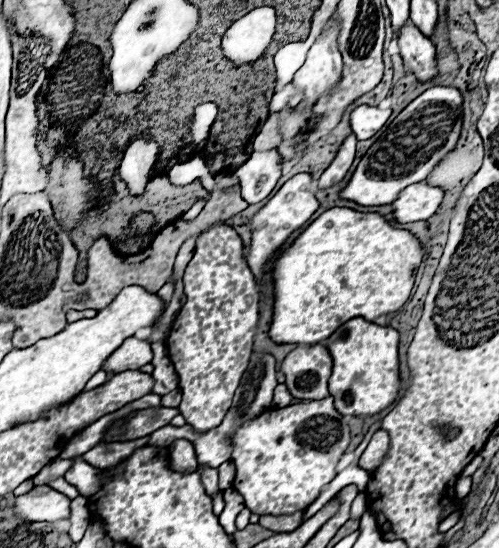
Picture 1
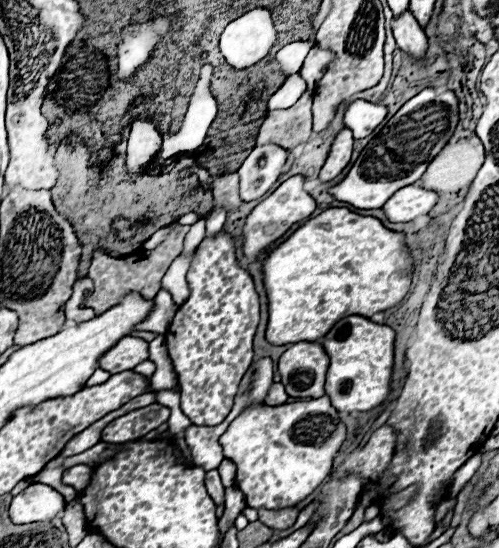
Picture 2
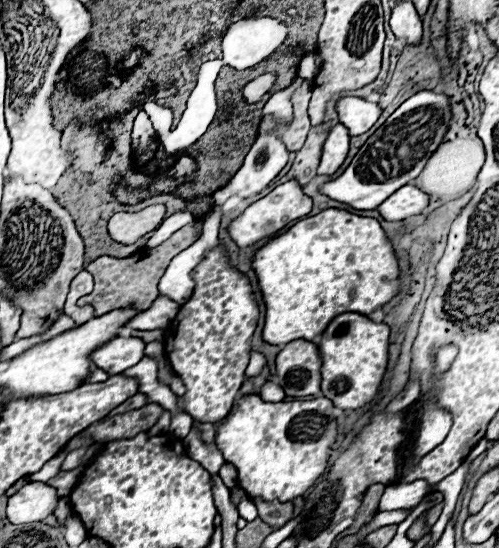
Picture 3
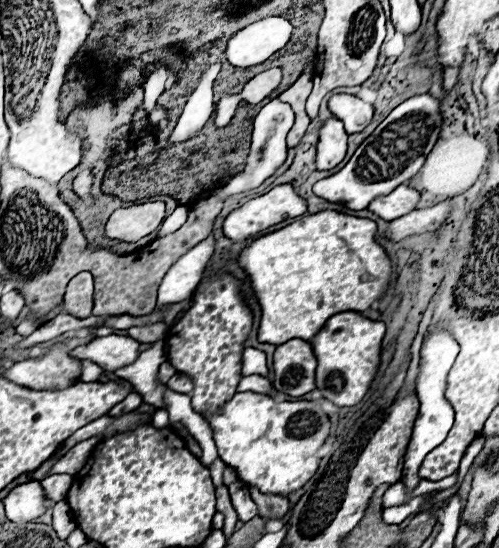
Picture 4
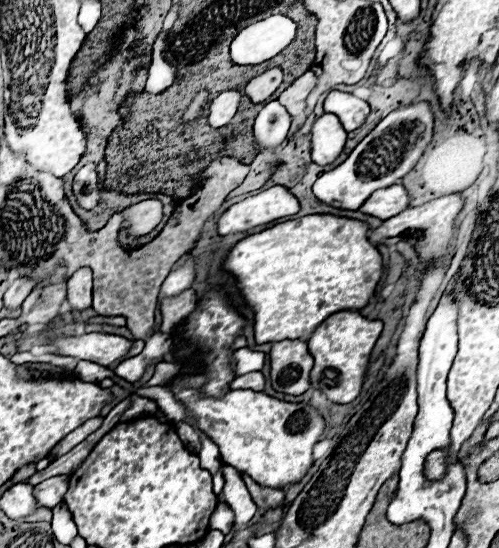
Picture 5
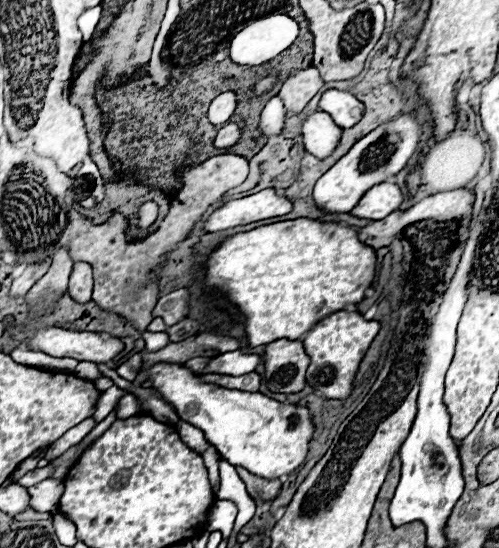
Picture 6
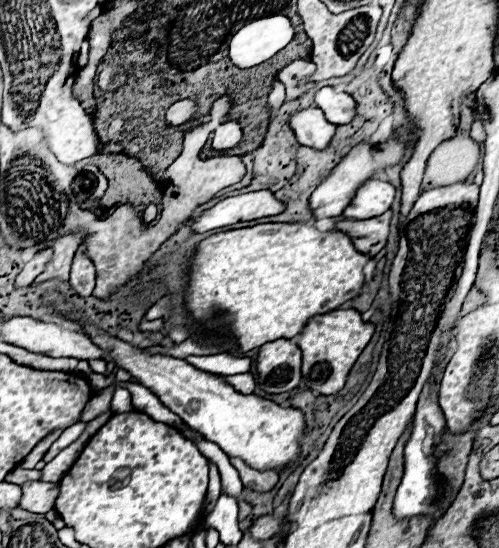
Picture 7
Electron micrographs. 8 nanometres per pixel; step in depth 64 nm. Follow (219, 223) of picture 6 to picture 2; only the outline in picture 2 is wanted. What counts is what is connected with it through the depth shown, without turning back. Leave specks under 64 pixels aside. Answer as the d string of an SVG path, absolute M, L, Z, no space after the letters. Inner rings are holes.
M292 176L286 182L282 182L264 202L260 202L246 218L244 224L244 244L242 250L248 258L248 262L256 262L262 258L262 254L268 252L268 248L272 248L272 244L276 240L280 240L294 224L304 222L314 210L316 210L316 202L314 198L304 190L304 176Z

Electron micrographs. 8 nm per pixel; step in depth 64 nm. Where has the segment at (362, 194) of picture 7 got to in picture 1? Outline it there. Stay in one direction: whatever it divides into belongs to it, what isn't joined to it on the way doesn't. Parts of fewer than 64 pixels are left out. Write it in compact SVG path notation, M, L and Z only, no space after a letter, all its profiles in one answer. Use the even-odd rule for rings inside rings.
M426 182L408 186L392 204L394 220L402 224L428 220L438 210L442 198L444 198L444 190L440 190L438 186L428 186Z

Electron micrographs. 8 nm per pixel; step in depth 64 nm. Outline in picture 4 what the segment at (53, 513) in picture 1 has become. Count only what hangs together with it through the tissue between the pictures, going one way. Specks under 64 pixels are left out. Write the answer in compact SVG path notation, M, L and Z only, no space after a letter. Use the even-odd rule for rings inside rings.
M32 480L32 482L16 486L4 498L4 506L6 506L8 520L12 520L16 524L26 524L26 522L40 518L46 512L46 508L50 508L52 504L46 498L42 484Z

